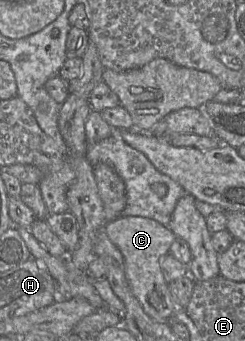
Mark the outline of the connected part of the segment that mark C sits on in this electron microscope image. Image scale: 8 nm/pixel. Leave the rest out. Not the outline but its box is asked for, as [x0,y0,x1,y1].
[104,216,177,321]

